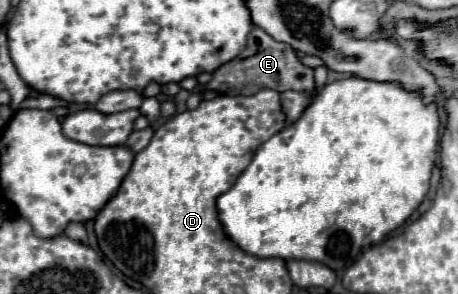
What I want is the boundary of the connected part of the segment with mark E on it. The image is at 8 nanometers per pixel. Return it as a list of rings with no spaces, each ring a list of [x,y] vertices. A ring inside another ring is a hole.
[[[251,32],[247,48],[239,54],[239,58],[217,68],[217,72],[213,72],[213,80],[205,88],[217,90],[219,94],[229,94],[229,96],[237,96],[237,94],[249,96],[261,88],[273,88],[277,92],[315,90],[315,84],[313,84],[313,70],[305,68],[299,62],[295,50],[289,44],[275,42],[267,32],[261,32],[261,34]]]

